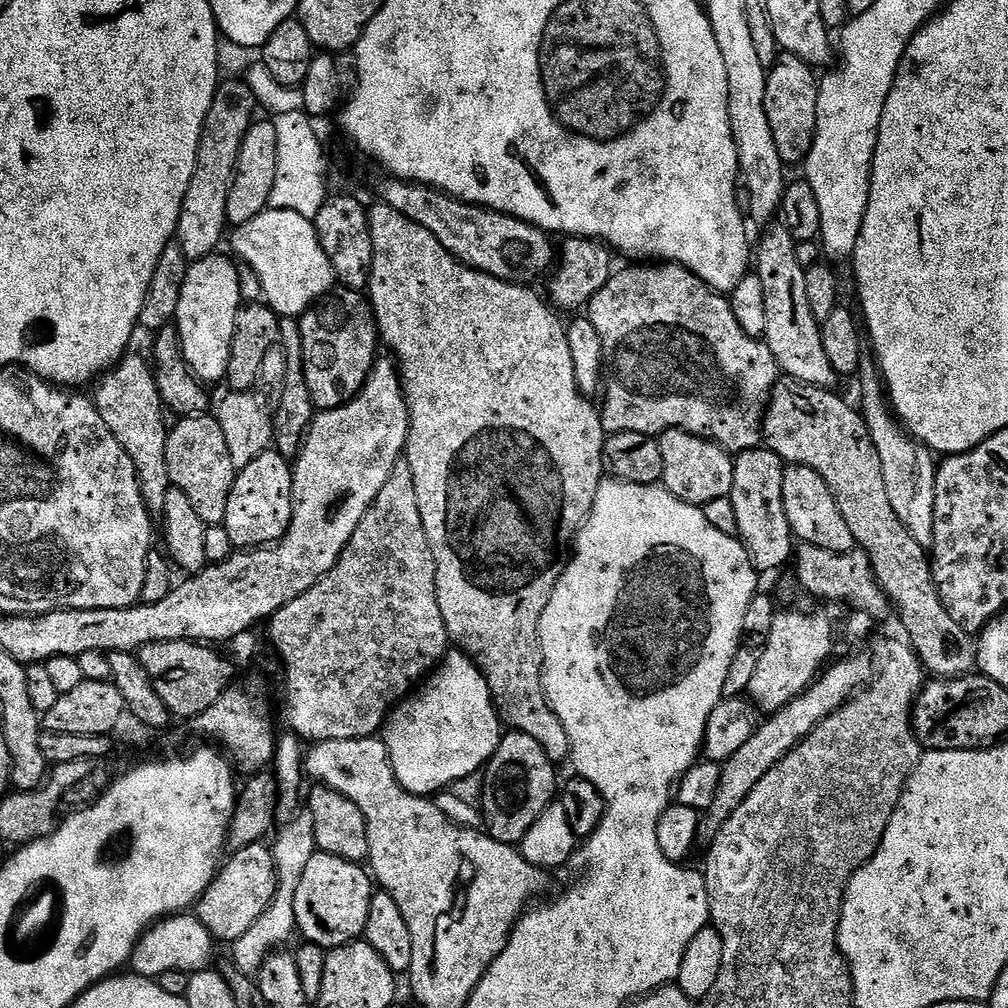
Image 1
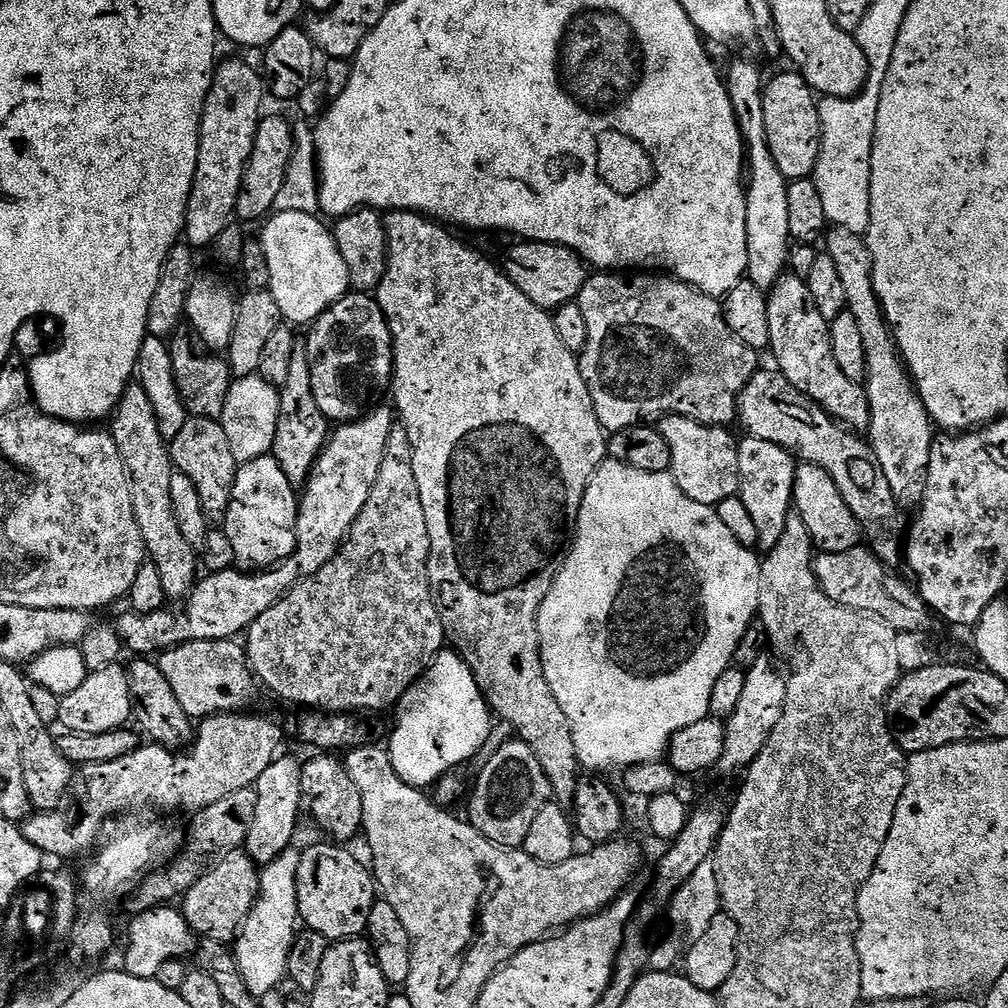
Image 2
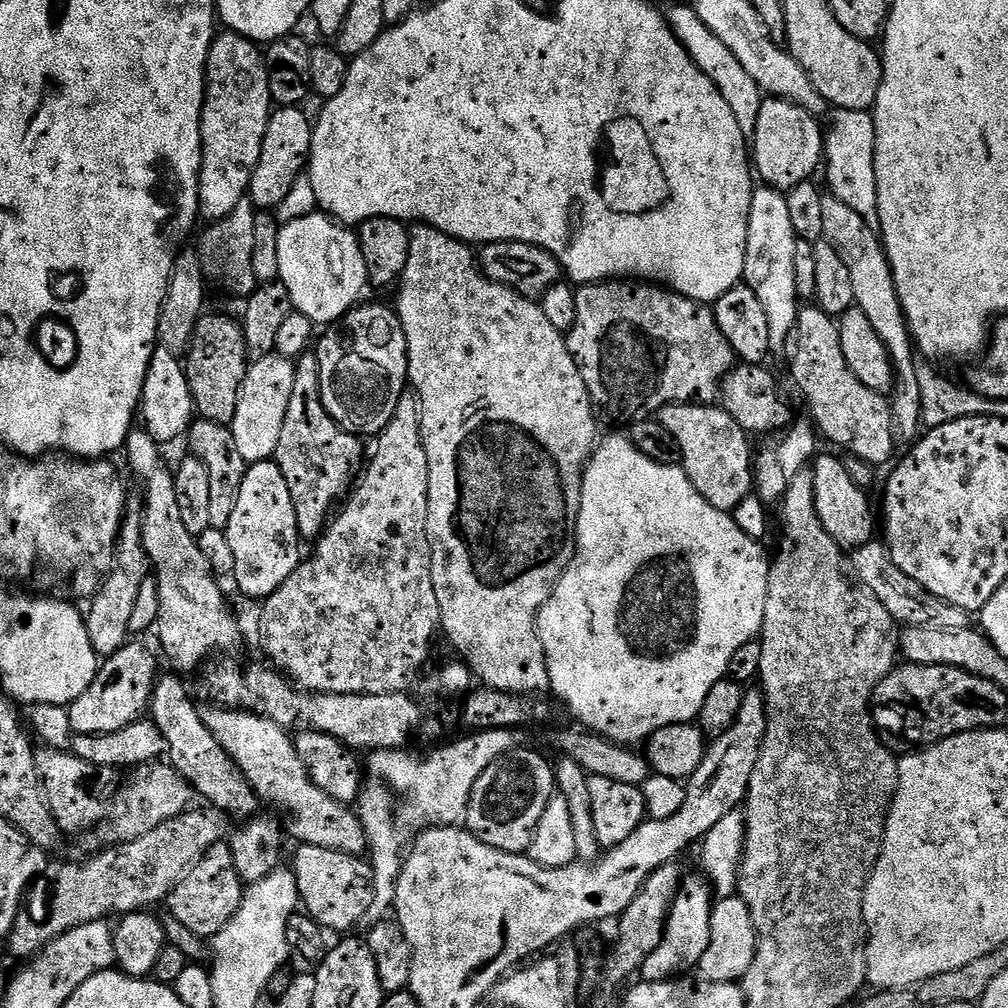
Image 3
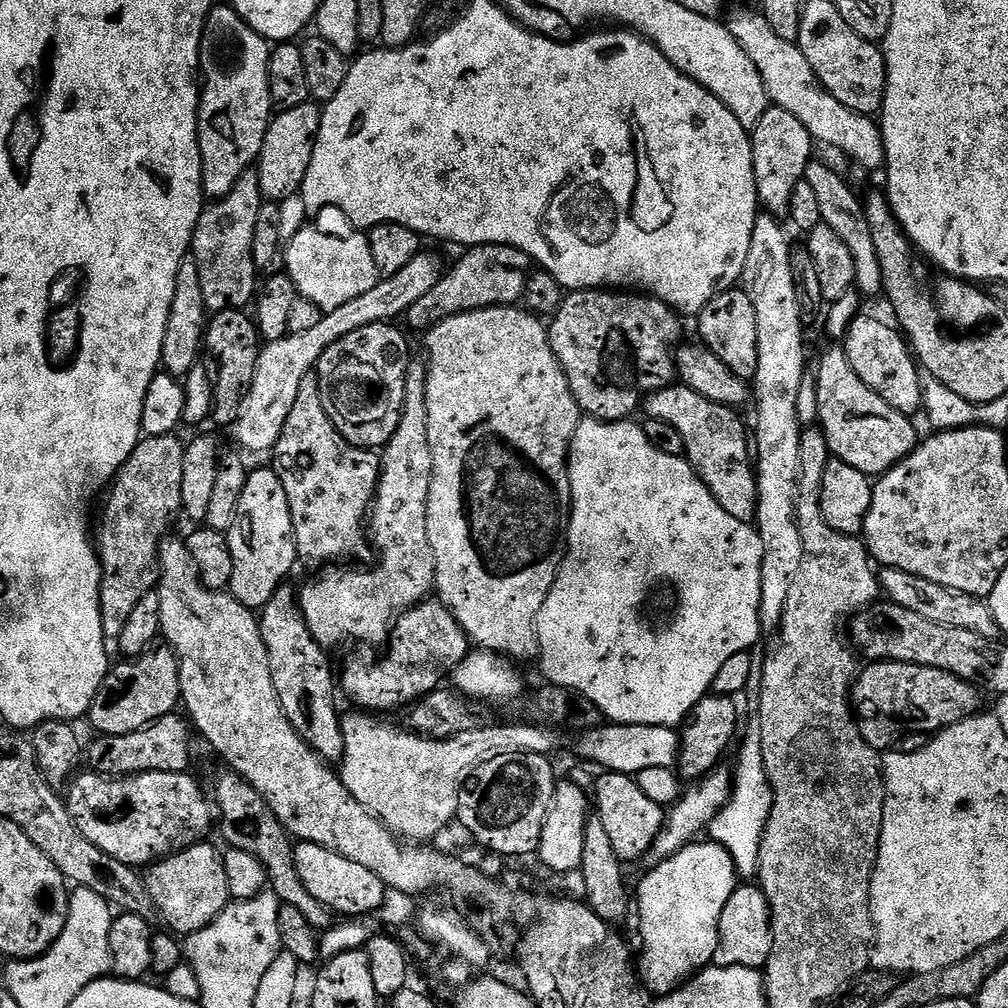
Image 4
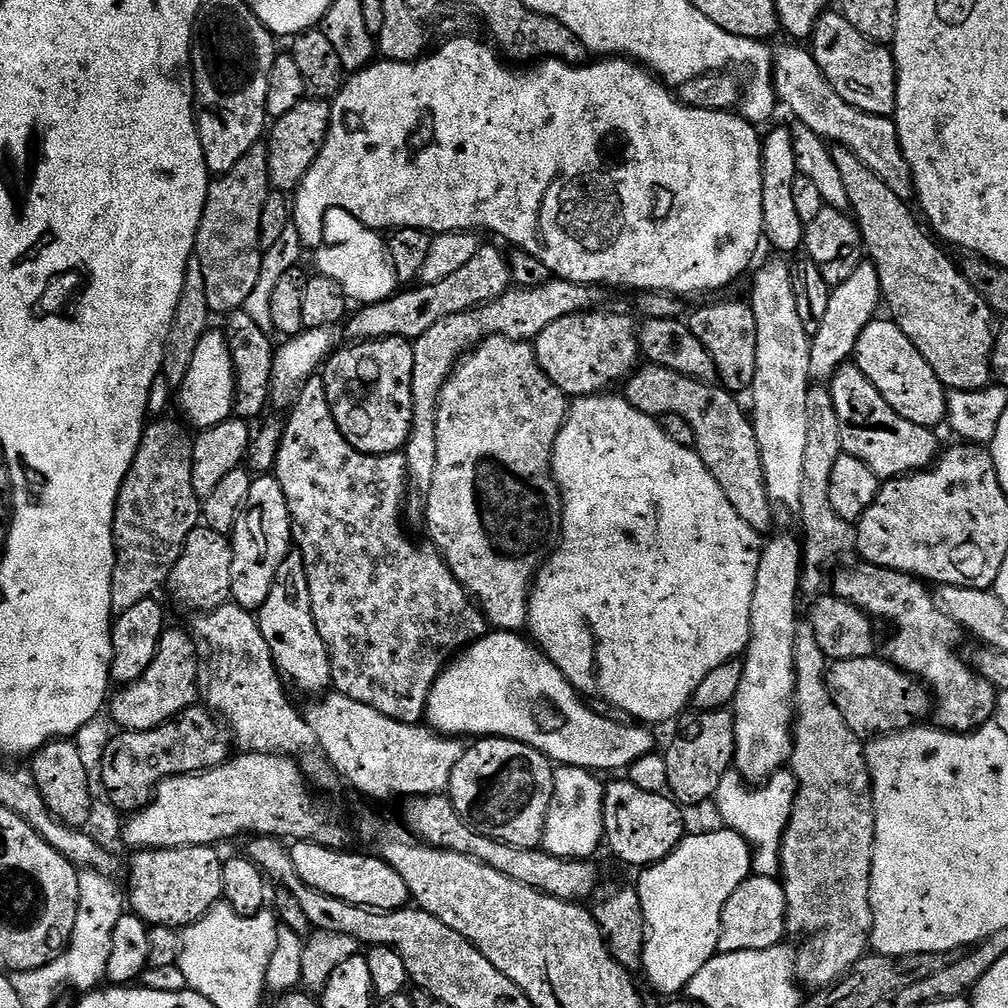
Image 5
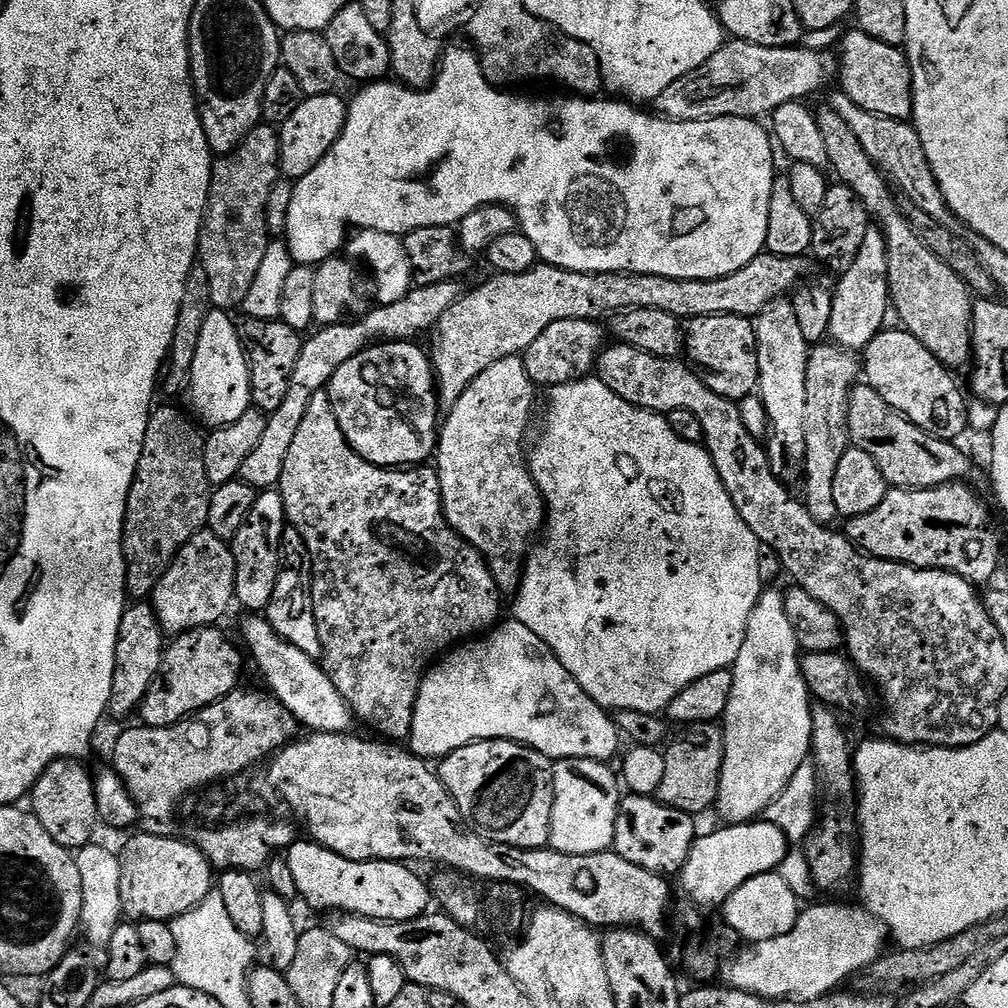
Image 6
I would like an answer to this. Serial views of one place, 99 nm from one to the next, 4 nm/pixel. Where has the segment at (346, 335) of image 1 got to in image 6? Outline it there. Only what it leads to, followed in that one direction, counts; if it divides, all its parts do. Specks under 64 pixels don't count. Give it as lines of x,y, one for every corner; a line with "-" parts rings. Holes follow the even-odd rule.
394,340
391,342
377,342
364,348
354,358
342,362
334,374
334,378
328,383
326,389
330,402
334,406
334,414
338,418
338,426
342,426
342,434
346,434
348,445
356,451
366,462
370,462
379,468
407,469
409,466
420,466
433,459
436,442
438,439
438,416
436,420
436,408
438,409
438,397
436,395
436,373
432,370
432,362
427,351
419,348
419,343
406,340

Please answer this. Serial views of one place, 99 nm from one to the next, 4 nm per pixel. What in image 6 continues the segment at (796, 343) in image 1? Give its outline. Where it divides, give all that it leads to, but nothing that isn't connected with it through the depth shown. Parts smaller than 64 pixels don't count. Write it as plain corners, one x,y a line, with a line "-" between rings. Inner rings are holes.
864,382
857,383
848,400
848,439
851,447
866,450
866,454
878,462
878,470
882,470
892,488
937,488
963,481
972,468
967,454
956,448
960,446
926,434
926,430
914,426
914,422
890,407

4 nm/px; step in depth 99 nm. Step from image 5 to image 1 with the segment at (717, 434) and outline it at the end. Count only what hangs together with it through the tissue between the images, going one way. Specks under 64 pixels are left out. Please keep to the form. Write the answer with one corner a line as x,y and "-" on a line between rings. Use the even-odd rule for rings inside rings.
666,430
658,437
662,450
662,487
687,504
703,506
718,498
729,498
734,486
733,457
714,442
684,432

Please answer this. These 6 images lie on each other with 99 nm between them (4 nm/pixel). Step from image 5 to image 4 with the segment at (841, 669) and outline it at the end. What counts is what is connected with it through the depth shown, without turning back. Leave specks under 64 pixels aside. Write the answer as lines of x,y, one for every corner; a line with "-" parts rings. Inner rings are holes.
882,660
864,667
852,685
852,711
862,738
881,754
895,749
904,731
935,734
981,711
981,689
934,666

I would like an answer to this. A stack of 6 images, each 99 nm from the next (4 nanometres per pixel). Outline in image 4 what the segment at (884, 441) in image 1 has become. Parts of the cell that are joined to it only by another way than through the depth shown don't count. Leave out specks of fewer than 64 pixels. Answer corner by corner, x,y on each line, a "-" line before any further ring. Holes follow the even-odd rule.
809,163
804,171
804,180
810,182
815,196
818,198
818,207
822,214
820,223
830,226
854,258
854,274
856,275
855,287
861,297
880,296
884,290
882,280
882,266
878,266
878,253
874,250
874,238
870,234
870,222
866,222
863,203
852,193
852,188
828,164

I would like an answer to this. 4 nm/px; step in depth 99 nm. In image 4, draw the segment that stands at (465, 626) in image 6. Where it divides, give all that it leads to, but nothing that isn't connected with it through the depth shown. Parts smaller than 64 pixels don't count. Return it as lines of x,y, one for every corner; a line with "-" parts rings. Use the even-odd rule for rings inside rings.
314,374
302,378
302,386
298,386
298,398
290,410
290,418
286,418
286,426
282,426
282,434
278,438
271,467
276,469
278,478
282,478
282,486
286,490
286,498
290,502
292,525
296,535
296,551
299,559
313,560
316,566
328,566
333,562
344,562
347,556
356,556
366,544
365,527
370,516
372,501
376,498
376,487
380,481
381,457
367,448
356,448
330,422
330,414
326,414
326,406
322,406
320,380
-
429,598
423,604
408,609
393,624
386,651
388,657
385,660
367,660
360,656
357,660
346,661
341,672
339,669
338,684
343,695
345,692
361,709
377,713
392,712
395,708
404,710
423,696
429,696
467,658
470,641
452,611
439,599

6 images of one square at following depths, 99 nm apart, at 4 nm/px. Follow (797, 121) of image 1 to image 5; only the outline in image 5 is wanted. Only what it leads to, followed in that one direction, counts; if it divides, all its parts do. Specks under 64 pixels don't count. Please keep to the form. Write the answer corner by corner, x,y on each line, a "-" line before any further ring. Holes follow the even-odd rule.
787,127
776,128
762,140
762,222
763,239
777,248
777,253
800,252
804,246
804,223
798,218
794,203
794,182
797,178
794,138

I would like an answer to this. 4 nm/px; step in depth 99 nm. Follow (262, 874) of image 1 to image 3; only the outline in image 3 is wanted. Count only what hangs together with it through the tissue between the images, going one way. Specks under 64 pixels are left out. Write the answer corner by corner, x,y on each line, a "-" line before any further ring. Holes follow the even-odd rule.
221,842
200,859
190,871
174,886
174,890
168,895
166,911
174,914
182,926
194,930
194,934
205,938
211,938
234,918
238,906
244,901
246,884
240,880
238,871
235,870
234,856
229,845

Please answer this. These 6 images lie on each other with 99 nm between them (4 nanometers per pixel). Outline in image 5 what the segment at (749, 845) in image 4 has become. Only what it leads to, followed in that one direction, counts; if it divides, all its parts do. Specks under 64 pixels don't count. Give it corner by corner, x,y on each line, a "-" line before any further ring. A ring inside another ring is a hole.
735,768
722,776
712,804
725,827
743,837
753,850
753,873
758,876
778,878
780,873
780,848
783,834
792,817
798,786
796,776
790,770
776,772
757,786
749,786

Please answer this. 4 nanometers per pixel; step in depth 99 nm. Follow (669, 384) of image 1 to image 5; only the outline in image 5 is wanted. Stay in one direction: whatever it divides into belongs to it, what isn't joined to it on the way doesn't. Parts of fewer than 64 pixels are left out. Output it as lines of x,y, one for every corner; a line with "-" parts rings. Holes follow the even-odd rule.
593,310
558,318
558,322
550,322
550,326
535,338
536,361
550,382
569,398
607,393
611,384
627,381
641,359
637,325
632,325
628,316
604,311

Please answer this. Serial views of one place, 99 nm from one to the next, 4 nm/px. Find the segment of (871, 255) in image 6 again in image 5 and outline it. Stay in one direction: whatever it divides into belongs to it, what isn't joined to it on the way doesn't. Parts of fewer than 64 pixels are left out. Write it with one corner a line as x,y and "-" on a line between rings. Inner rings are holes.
870,262
860,264
846,282
832,288
830,306
826,306
822,326
818,326
818,334
810,340
810,377
813,381
831,381
836,371
853,359
862,330
866,330
870,321
877,319
879,308
882,308
882,297
878,270

